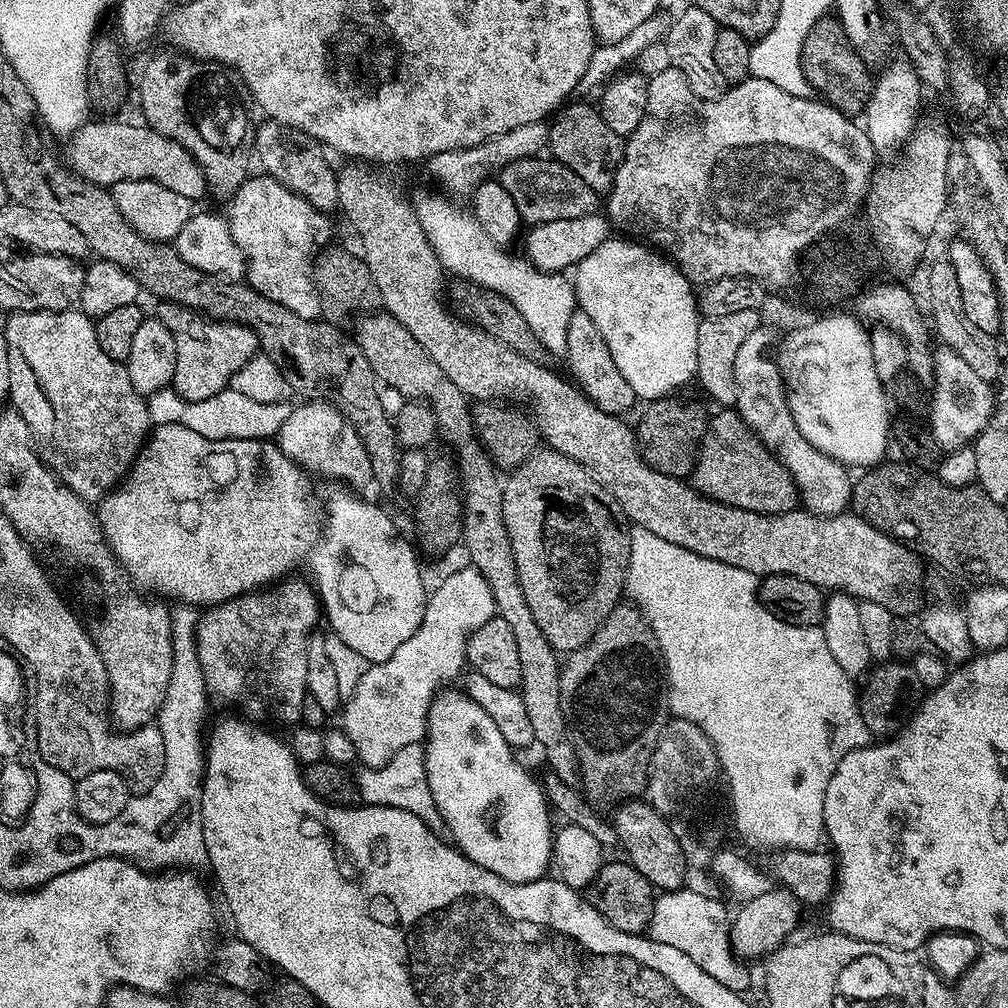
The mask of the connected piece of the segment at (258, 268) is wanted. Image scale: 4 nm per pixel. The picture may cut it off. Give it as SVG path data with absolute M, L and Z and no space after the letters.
M267 174L249 175L244 185L230 198L232 204L226 211L226 219L230 226L230 234L234 242L244 252L246 261L246 280L256 292L262 293L266 298L278 302L278 306L286 306L286 310L294 310L298 318L307 320L319 320L320 291L316 288L316 282L312 278L314 257L317 255L319 232L324 228L325 213L316 211L316 207L306 198L302 198L297 192L291 192L282 182L278 182L273 176Z

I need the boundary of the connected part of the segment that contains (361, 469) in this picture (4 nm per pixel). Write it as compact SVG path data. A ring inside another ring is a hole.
M314 399L300 403L304 404L297 403L290 418L286 418L282 426L278 437L280 449L305 472L317 472L318 475L329 476L332 480L345 480L348 483L345 485L360 490L364 483L372 480L372 471L366 446L352 423L334 404Z

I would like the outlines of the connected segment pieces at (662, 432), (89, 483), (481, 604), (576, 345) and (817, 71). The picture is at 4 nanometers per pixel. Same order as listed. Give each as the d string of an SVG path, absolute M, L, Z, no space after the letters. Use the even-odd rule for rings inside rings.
M677 398L653 400L647 405L640 425L635 425L636 443L640 456L651 468L667 476L691 477L696 457L700 455L700 443L704 441L704 430L708 427L709 417L698 405L687 408Z
M79 310L14 312L2 328L10 350L11 407L30 426L45 464L70 490L89 502L99 502L131 473L150 435L148 401L134 390L127 367L98 346L95 323Z
M471 566L460 568L452 572L436 589L431 589L424 605L424 617L406 642L390 654L381 664L372 664L362 674L356 692L346 700L343 705L344 721L342 727L350 742L354 742L356 759L365 768L381 768L398 754L398 750L406 750L406 746L421 743L428 734L428 722L432 708L432 699L436 691L443 684L448 684L460 672L460 667L465 667L468 655L468 637L477 632L486 622L496 616L496 602L494 594L486 578L480 571Z
M576 310L569 318L568 333L566 334L567 360L568 368L572 371L571 379L575 381L584 395L593 400L603 412L624 414L620 412L628 412L635 404L638 404L638 397L633 387L626 382L621 371L615 366L606 340L602 338L598 328L594 326L590 315L581 310Z
M825 18L813 28L812 35L804 43L800 65L813 93L819 94L845 116L852 118L865 111L868 97L872 95L874 76L868 73L871 72L869 65L860 59L856 49L852 47L839 19Z

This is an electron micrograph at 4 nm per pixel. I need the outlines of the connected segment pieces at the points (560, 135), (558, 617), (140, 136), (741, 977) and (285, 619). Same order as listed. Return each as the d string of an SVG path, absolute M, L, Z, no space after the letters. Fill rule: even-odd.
M571 104L551 121L548 148L556 161L574 170L574 174L578 174L578 178L582 178L586 186L590 186L598 194L607 194L612 191L616 171L624 160L625 137L614 134L614 130L610 130L606 122L602 122L599 111L593 105L591 108L588 104Z
M542 450L533 453L531 459L521 464L509 476L512 477L503 485L502 514L506 522L506 530L510 534L510 546L514 554L522 594L526 594L526 602L530 606L530 614L534 614L534 622L538 622L538 630L542 630L542 634L546 634L546 642L550 642L550 646L560 654L577 652L590 642L590 638L594 638L596 631L604 625L608 615L614 611L617 604L621 603L622 597L625 595L628 563L630 562L630 542L632 541L629 521L626 519L624 511L620 509L620 503L614 499L607 488L600 481L595 480L591 472L583 468L578 461L561 452Z
M108 118L105 124L81 123L73 131L68 144L66 163L73 172L84 180L101 186L111 186L123 180L153 180L182 198L200 202L204 192L209 191L208 180L193 156L178 142L158 134L158 130L147 124L123 124L120 120Z
M686 887L678 892L660 892L646 932L651 939L674 946L674 950L682 950L686 958L702 966L702 970L706 970L710 978L722 982L722 986L744 994L752 984L752 976L743 963L737 962L731 945L730 912L728 916L725 906L716 899L713 895L692 893Z
M285 578L275 586L265 587L263 590L246 592L243 596L235 596L233 600L227 600L221 604L213 604L201 615L196 627L196 649L198 650L198 662L202 662L204 671L204 683L207 691L213 697L225 700L228 704L233 704L236 708L241 708L243 715L252 722L264 722L260 720L277 720L280 724L292 726L300 720L300 711L304 697L308 695L308 683L306 682L306 670L308 669L308 642L313 639L316 623L322 620L322 605L319 595L307 579L292 580L296 578Z

